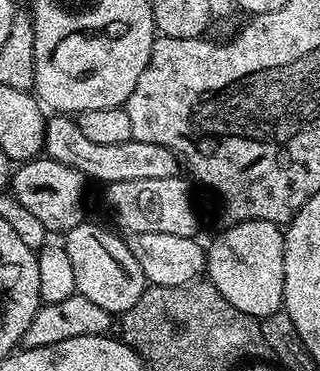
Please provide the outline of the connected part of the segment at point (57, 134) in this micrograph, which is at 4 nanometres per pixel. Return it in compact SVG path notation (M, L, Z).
M54 115L47 120L44 153L56 163L64 163L64 167L72 167L80 171L83 177L95 177L101 183L120 179L168 179L177 177L180 173L178 156L168 147L136 140L115 143L113 147L108 147L105 143L92 143L80 132L77 120L70 115Z

